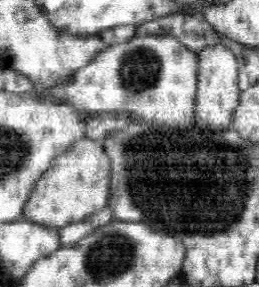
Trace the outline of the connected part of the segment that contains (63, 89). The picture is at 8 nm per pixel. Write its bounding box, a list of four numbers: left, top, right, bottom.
[31,35,199,125]

